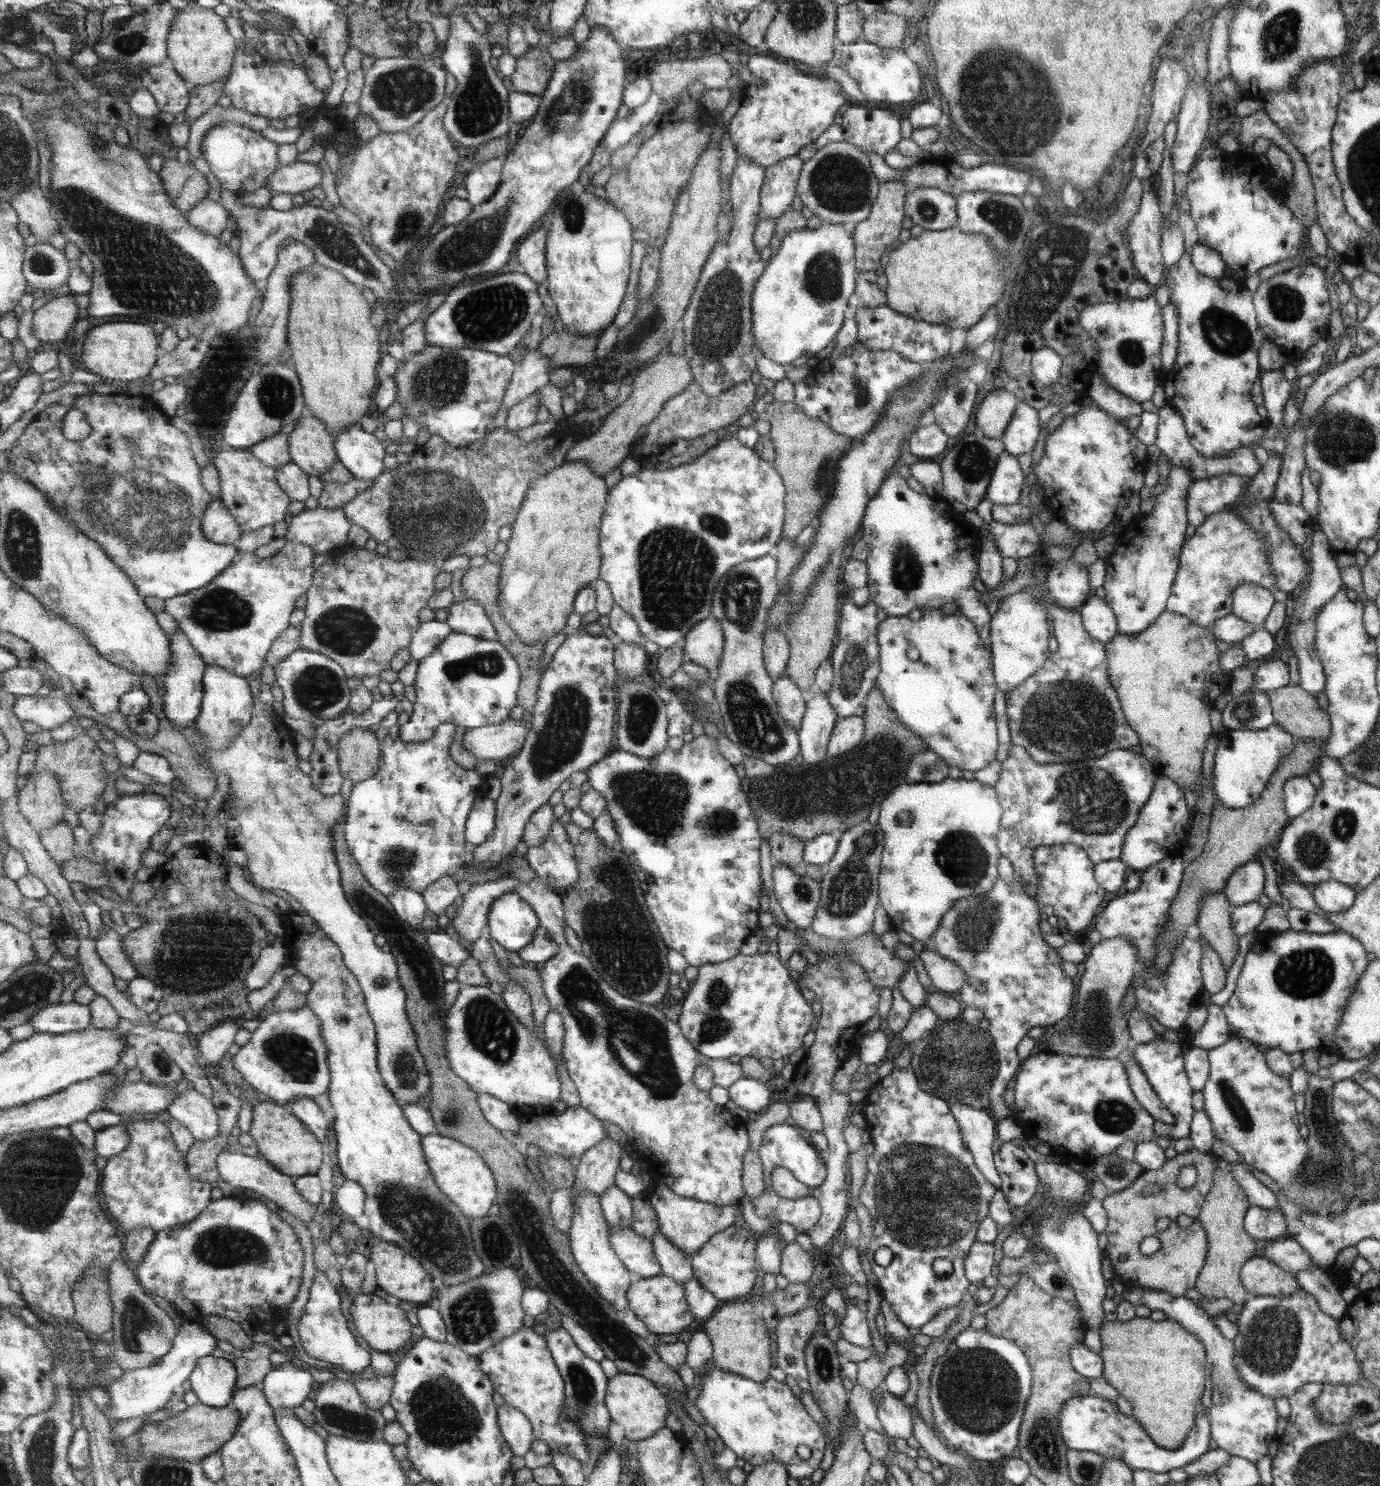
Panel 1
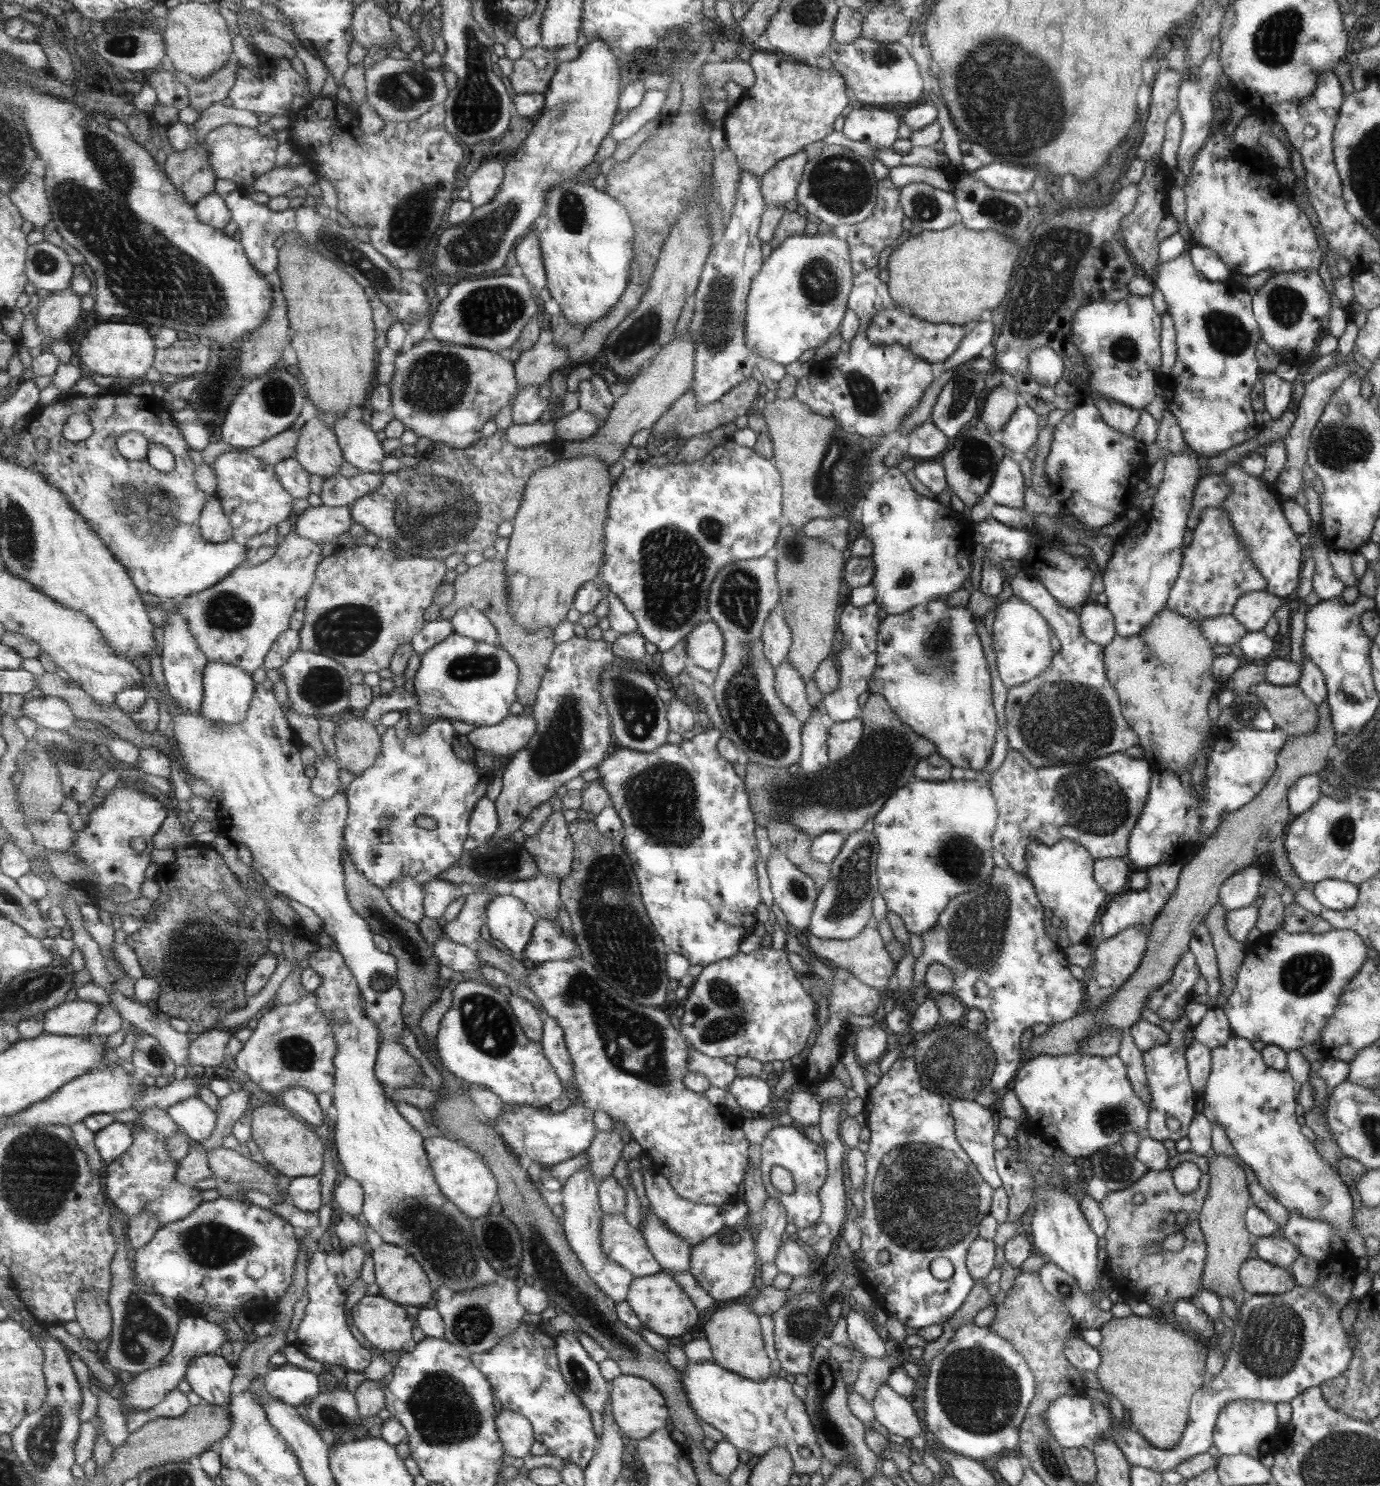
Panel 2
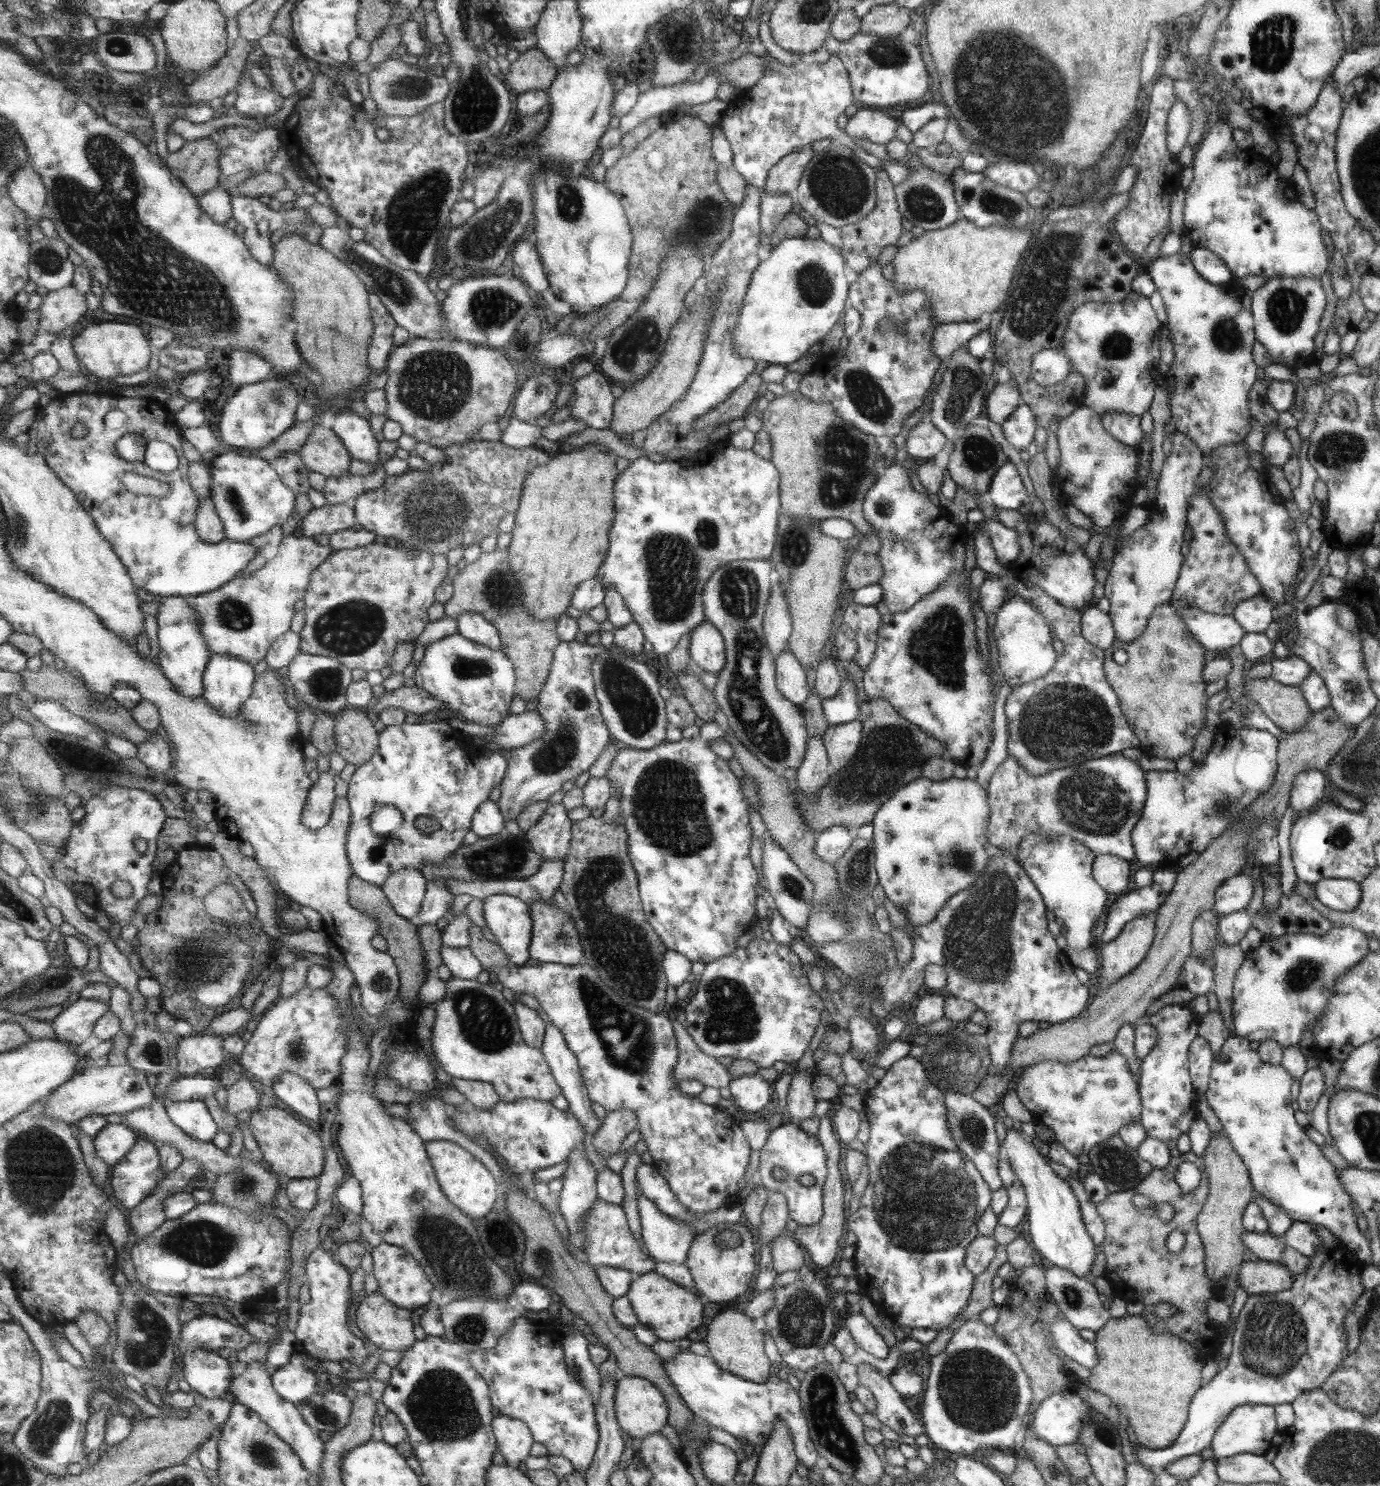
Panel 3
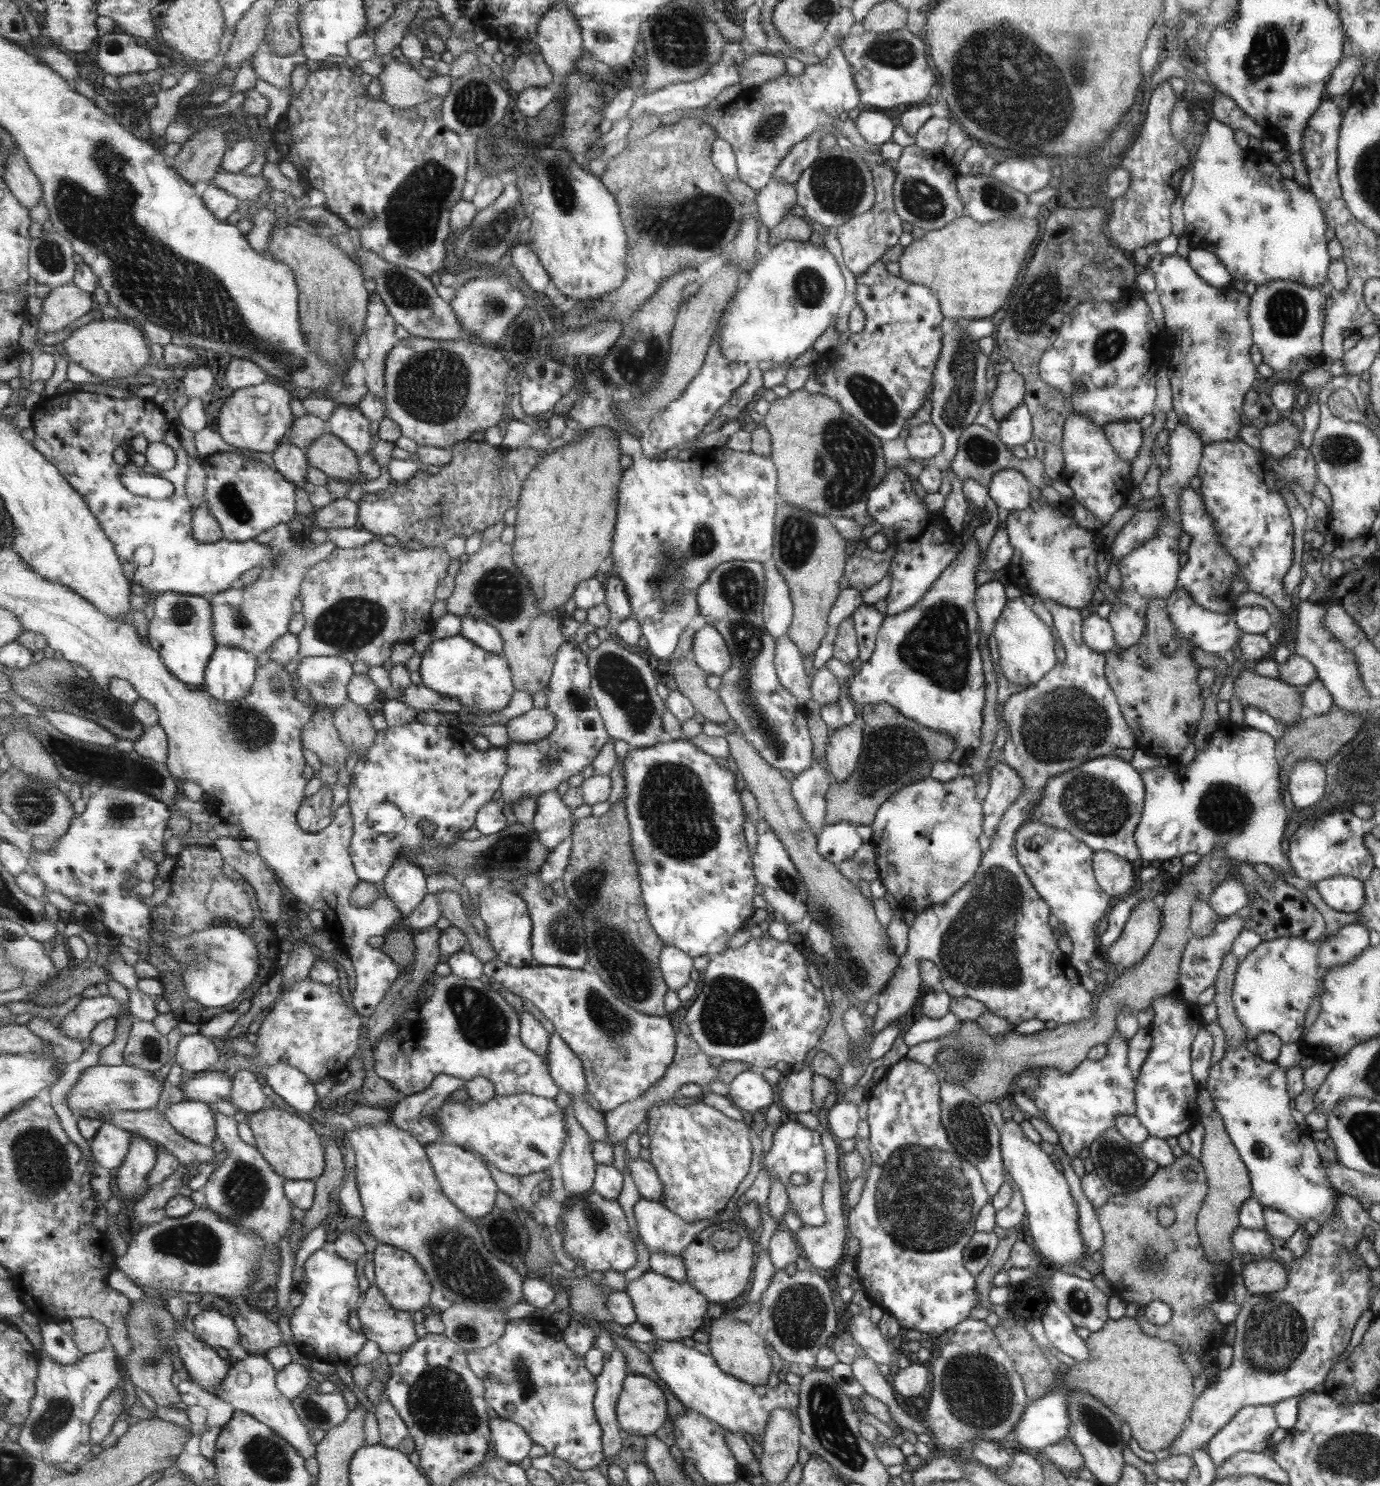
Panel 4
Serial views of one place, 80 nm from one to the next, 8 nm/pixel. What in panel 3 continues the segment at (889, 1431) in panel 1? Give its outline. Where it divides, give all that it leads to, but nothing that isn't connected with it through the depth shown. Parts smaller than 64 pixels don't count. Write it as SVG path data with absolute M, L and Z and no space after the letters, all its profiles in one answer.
M867 1364L857 1366L858 1385L867 1388L875 1400L875 1414L879 1423L891 1428L897 1435L916 1437L924 1434L919 1420L907 1408L906 1402L889 1383L887 1377L881 1377L877 1369Z

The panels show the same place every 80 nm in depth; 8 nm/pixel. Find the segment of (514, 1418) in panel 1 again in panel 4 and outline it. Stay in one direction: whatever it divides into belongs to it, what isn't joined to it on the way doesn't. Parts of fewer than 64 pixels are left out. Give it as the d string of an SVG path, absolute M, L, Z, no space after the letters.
M503 1415L493 1418L490 1426L491 1440L498 1457L506 1459L511 1464L519 1464L523 1462L523 1458L529 1458L534 1442L523 1426L511 1422L511 1419Z

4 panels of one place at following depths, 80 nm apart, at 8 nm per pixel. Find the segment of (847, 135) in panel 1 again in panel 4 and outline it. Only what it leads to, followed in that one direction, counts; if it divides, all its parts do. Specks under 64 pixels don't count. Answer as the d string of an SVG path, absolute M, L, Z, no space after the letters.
M861 108L854 125L867 144L880 146L890 140L895 124L892 118L884 115L884 112Z

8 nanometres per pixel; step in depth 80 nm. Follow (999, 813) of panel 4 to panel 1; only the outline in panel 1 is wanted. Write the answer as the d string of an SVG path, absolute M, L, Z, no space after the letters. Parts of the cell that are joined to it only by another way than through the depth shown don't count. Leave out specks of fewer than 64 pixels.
M1012 745L1000 766L1002 769L999 779L993 786L999 804L1002 805L998 848L1000 854L1011 863L1016 878L1023 880L1033 889L1038 888L1039 881L1032 852L1039 846L1067 843L1078 845L1087 853L1091 864L1117 859L1121 854L1122 840L1138 818L1146 800L1150 798L1158 775L1146 757L1128 749L1115 749L1094 759L1039 764L1023 747Z

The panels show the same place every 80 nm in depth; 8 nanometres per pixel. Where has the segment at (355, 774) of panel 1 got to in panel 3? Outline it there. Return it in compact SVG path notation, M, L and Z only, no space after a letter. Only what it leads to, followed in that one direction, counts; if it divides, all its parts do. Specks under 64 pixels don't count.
M347 707L335 718L335 738L340 746L338 754L357 768L369 762L379 748L380 733L366 711Z

